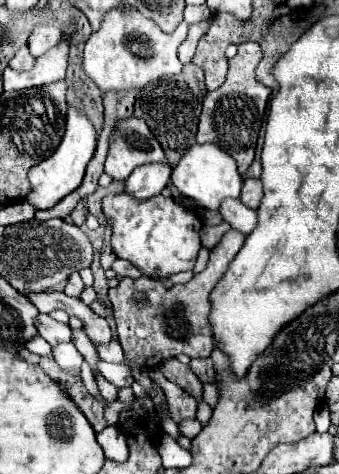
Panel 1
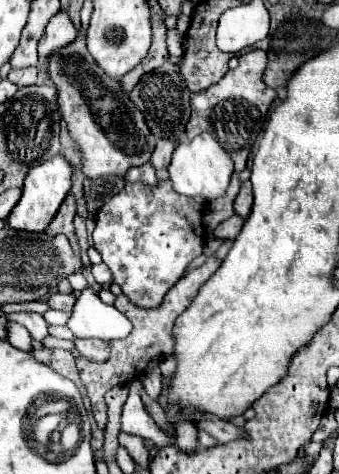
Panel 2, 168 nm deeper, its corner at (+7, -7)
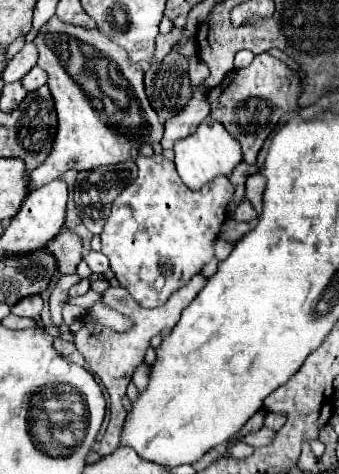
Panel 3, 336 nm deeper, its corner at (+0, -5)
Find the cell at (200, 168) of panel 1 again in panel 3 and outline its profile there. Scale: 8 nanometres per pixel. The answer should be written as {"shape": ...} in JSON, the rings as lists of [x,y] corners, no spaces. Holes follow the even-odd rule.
{"shape":[[[204,119],[194,135],[176,141],[174,153],[176,153],[174,163],[176,163],[178,175],[192,191],[200,191],[208,181],[214,181],[220,175],[230,175],[234,165],[242,161],[242,151],[238,141],[230,137],[230,133],[214,119]]]}

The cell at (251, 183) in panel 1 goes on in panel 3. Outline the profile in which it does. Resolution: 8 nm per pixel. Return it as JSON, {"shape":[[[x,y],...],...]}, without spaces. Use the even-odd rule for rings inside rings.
{"shape":[[[254,173],[246,181],[246,199],[252,203],[256,213],[262,211],[262,193],[266,187],[266,179],[260,173]]]}

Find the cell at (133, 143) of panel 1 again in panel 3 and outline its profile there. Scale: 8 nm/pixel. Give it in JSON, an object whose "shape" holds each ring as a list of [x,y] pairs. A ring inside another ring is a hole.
{"shape":[[[52,17],[36,35],[34,39],[40,57],[38,67],[42,67],[48,73],[48,87],[54,97],[56,113],[58,113],[58,133],[52,147],[52,153],[48,159],[30,173],[28,191],[36,191],[42,185],[50,183],[52,179],[58,179],[68,169],[76,171],[90,171],[100,165],[116,165],[122,161],[128,161],[128,157],[136,157],[138,149],[148,143],[160,143],[164,125],[158,121],[156,111],[150,107],[148,97],[144,93],[142,83],[142,67],[138,63],[130,63],[126,59],[126,53],[116,47],[108,37],[104,37],[98,29],[86,29],[86,27],[72,27],[56,17]]]}

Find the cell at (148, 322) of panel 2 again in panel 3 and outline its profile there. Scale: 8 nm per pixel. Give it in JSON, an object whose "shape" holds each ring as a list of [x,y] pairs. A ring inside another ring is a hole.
{"shape":[[[196,273],[188,285],[180,287],[176,293],[170,295],[170,299],[158,307],[158,309],[144,309],[140,307],[132,295],[128,291],[124,291],[122,287],[110,287],[102,299],[104,303],[108,303],[110,307],[114,307],[116,311],[122,311],[124,315],[128,315],[132,321],[134,321],[134,327],[128,331],[128,333],[114,333],[112,329],[106,329],[106,327],[94,327],[92,323],[90,325],[84,325],[80,331],[74,333],[74,343],[76,343],[76,349],[84,355],[88,367],[92,373],[96,373],[102,381],[102,385],[106,387],[108,395],[110,395],[110,423],[108,423],[108,429],[104,433],[104,439],[100,443],[94,445],[94,451],[100,453],[100,455],[110,455],[114,453],[114,449],[120,447],[120,435],[122,435],[122,427],[124,427],[124,421],[126,421],[126,411],[122,407],[122,399],[126,395],[126,387],[128,383],[132,381],[132,373],[136,371],[138,365],[144,363],[144,355],[146,355],[146,349],[150,347],[150,339],[154,335],[160,335],[164,329],[172,329],[178,319],[180,319],[180,313],[184,307],[188,307],[192,303],[192,299],[198,295],[198,291],[202,289],[202,285],[206,283],[206,277],[202,273]]]}

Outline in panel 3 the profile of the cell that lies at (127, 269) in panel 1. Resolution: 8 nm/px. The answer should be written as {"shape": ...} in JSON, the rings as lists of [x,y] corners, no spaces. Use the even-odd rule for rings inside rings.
{"shape":[[[90,251],[90,253],[88,253],[84,259],[86,259],[88,267],[90,267],[94,273],[98,273],[98,275],[104,275],[104,273],[110,269],[110,265],[108,265],[108,259],[106,259],[102,253]]]}

